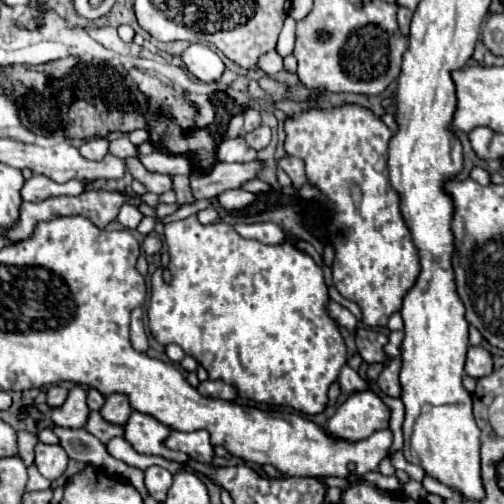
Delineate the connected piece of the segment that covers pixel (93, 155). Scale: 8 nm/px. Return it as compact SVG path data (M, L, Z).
M92 137L82 141L80 145L80 153L88 159L88 161L102 161L104 155L108 153L108 139L104 137Z

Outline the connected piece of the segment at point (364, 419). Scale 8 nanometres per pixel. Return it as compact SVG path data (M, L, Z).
M372 391L352 393L328 421L326 431L334 439L342 441L362 441L372 433L386 429L390 419L390 409Z

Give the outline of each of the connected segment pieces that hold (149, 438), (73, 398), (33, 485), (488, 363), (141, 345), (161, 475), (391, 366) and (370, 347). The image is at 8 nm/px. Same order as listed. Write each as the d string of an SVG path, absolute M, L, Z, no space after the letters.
M132 411L130 419L124 425L124 439L134 447L134 451L142 453L142 455L160 455L172 461L190 461L192 457L188 457L186 453L178 453L178 451L170 451L162 445L164 437L168 437L170 429L166 425L162 425L160 421L156 421L150 415Z
M76 385L68 391L68 397L66 397L64 405L52 409L50 417L60 427L80 429L80 427L84 427L84 423L88 419L88 413L90 413L90 409L86 405L86 391Z
M30 465L28 467L28 485L26 485L26 491L40 491L40 489L48 489L50 487L50 481L46 477L40 475L38 467L36 465Z
M482 345L478 347L470 347L468 349L468 357L466 357L466 375L474 377L474 379L482 379L486 375L490 375L494 371L494 361L488 349L484 349Z
M136 307L132 311L132 319L130 319L130 343L136 351L146 351L148 349L148 341L146 341L146 331L142 325L142 309Z
M152 465L144 471L144 481L148 487L148 493L156 499L156 501L164 501L170 485L172 485L172 473L164 467Z
M400 357L390 359L388 365L384 367L384 371L378 377L378 385L380 389L390 395L390 397L398 397L400 395L400 383L398 383L398 373L400 373Z
M362 327L356 331L356 345L358 345L358 353L362 355L362 359L370 365L370 363L378 363L384 361L384 343L388 341L388 333L380 331L380 329L372 329L372 327Z

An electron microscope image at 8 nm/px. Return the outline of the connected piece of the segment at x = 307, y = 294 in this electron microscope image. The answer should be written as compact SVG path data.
M190 215L182 221L174 221L168 223L164 227L164 237L168 243L168 253L170 253L170 263L168 263L168 271L172 273L172 283L162 283L160 275L162 269L158 269L152 275L152 297L150 297L150 307L148 307L148 325L150 325L150 333L152 337L160 343L160 345L170 345L176 343L178 347L184 349L186 355L194 357L198 361L198 365L202 365L208 371L208 379L222 379L232 383L238 389L238 395L256 403L266 403L266 405L282 405L282 407L292 407L298 413L304 415L316 415L322 413L328 407L328 389L330 385L338 379L340 369L346 365L346 345L344 339L340 335L338 323L330 317L326 305L330 301L328 297L328 287L324 281L324 273L322 269L314 263L314 259L300 251L298 247L294 247L290 241L282 241L278 245L266 245L260 241L250 241L240 237L232 225L228 223L210 223L210 225L202 225L198 221L196 215Z

